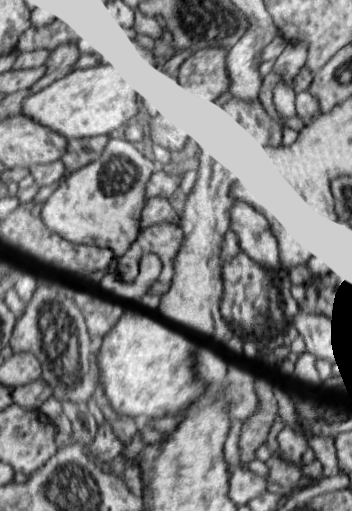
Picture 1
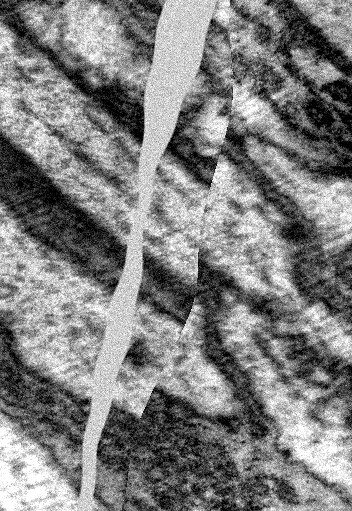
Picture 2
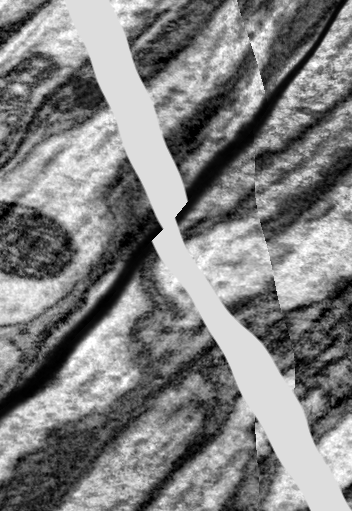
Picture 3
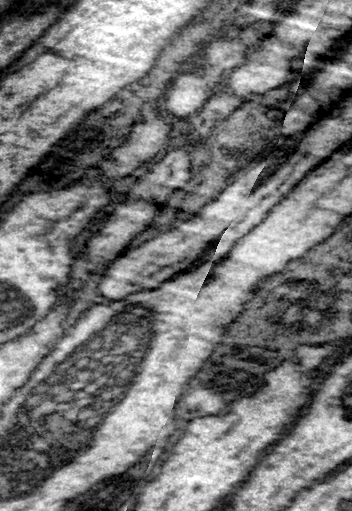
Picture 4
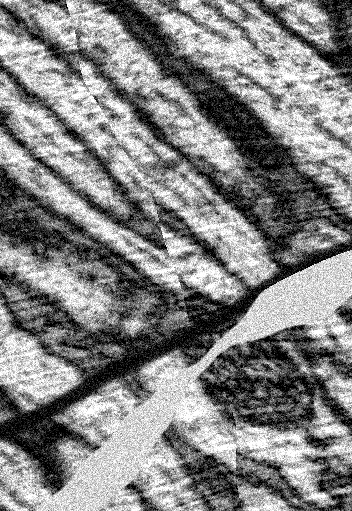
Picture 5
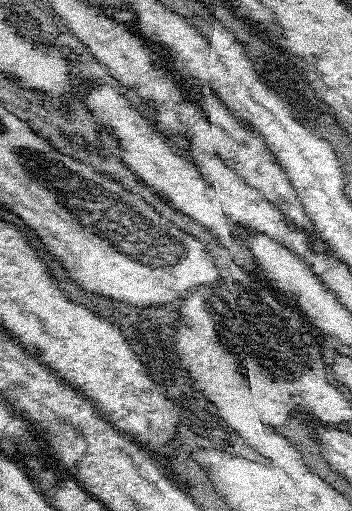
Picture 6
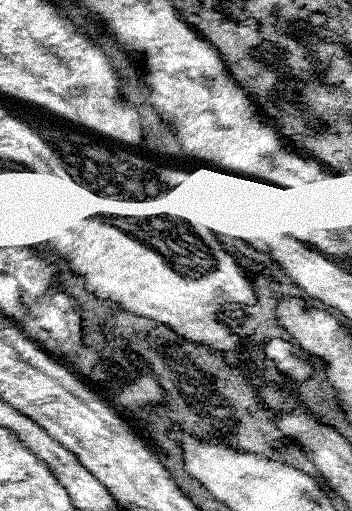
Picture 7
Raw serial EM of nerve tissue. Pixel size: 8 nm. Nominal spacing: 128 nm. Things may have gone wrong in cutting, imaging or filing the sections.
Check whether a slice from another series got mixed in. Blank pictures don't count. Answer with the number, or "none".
1

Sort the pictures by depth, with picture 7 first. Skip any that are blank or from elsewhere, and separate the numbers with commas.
7, 6, 5, 4, 3, 2

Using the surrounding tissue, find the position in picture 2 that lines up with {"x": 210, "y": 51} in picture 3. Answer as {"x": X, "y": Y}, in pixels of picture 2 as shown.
{"x": 213, "y": 121}

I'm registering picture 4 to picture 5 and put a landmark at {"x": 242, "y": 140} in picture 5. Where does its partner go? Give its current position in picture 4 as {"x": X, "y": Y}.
{"x": 67, "y": 156}

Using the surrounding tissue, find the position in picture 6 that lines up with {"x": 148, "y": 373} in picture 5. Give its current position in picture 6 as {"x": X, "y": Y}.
{"x": 180, "y": 368}

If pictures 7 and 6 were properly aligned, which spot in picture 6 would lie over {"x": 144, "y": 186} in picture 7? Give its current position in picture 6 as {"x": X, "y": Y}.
{"x": 127, "y": 205}

